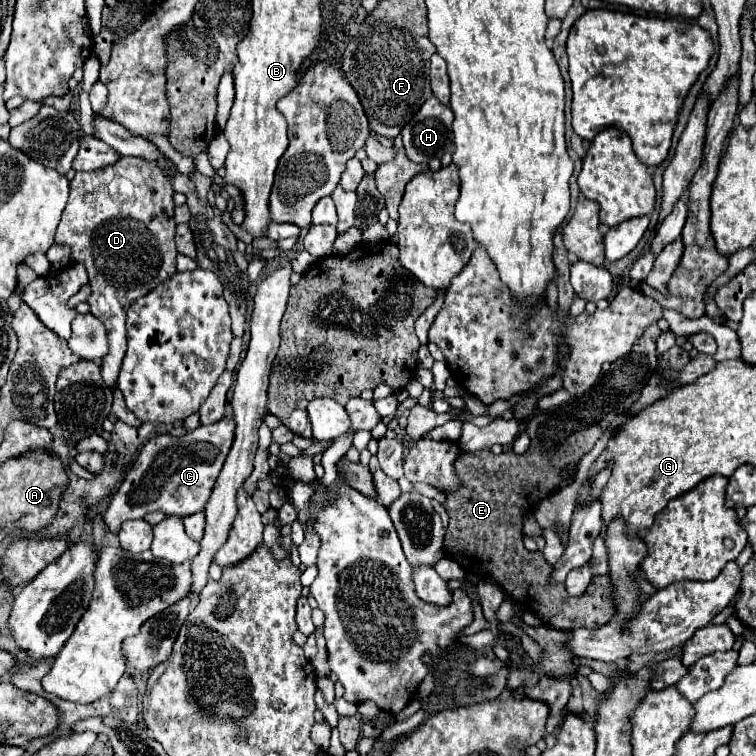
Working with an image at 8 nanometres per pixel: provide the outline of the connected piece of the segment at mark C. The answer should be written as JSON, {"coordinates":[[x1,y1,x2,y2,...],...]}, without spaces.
{"coordinates":[[225,416,223,420,209,426,199,426,185,436,163,434,151,438,139,452,133,468,127,472,127,478,123,480,117,494,111,498,107,512,103,514,107,532,119,534,125,520,145,518,145,514,157,510,175,514,179,518,203,512,231,448,233,432,235,422,233,418]]}

